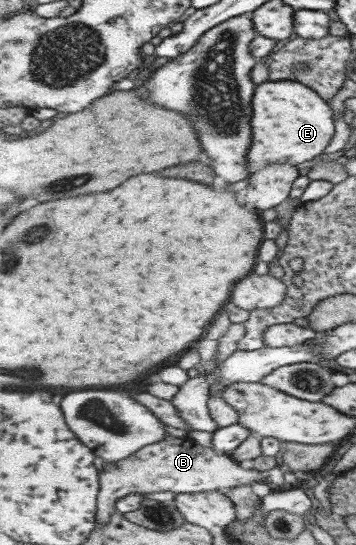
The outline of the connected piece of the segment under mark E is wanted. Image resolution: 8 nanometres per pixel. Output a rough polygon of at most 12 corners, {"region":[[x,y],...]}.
{"region":[[267,80],[253,97],[249,172],[303,164],[335,136],[309,85]]}

